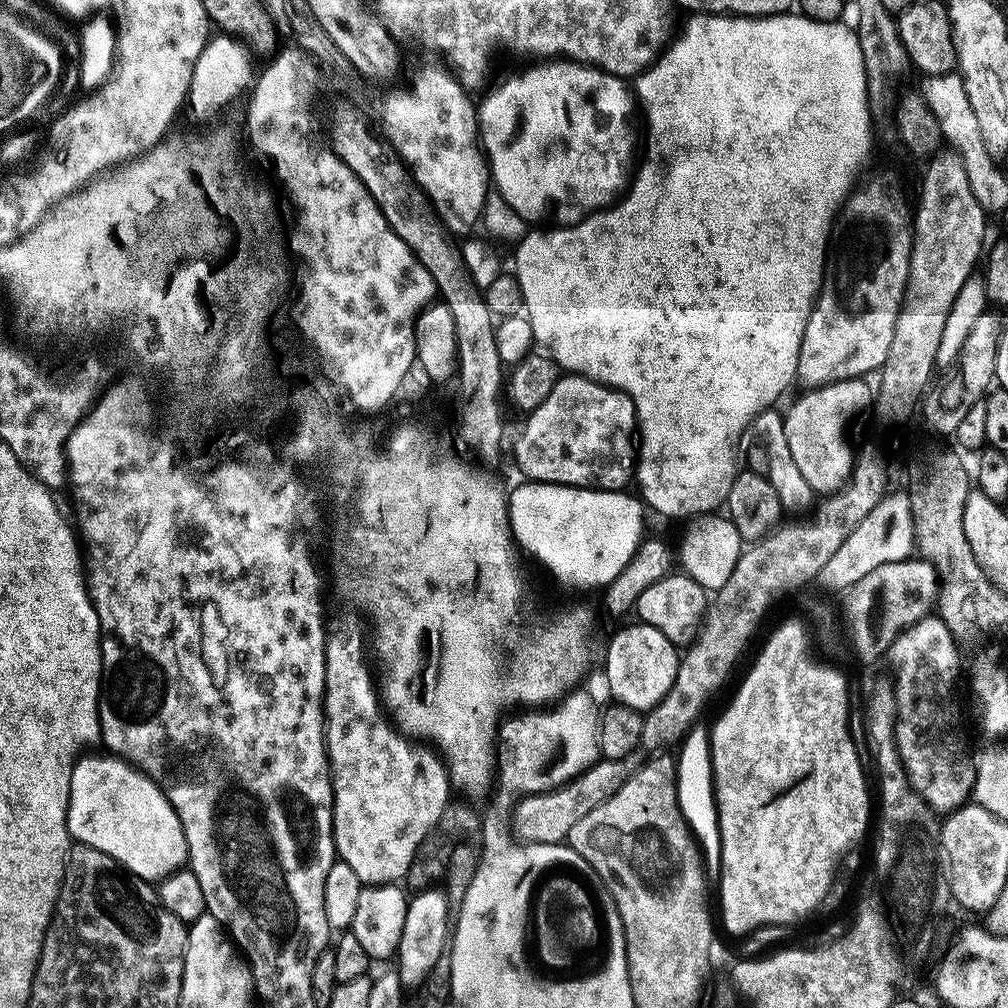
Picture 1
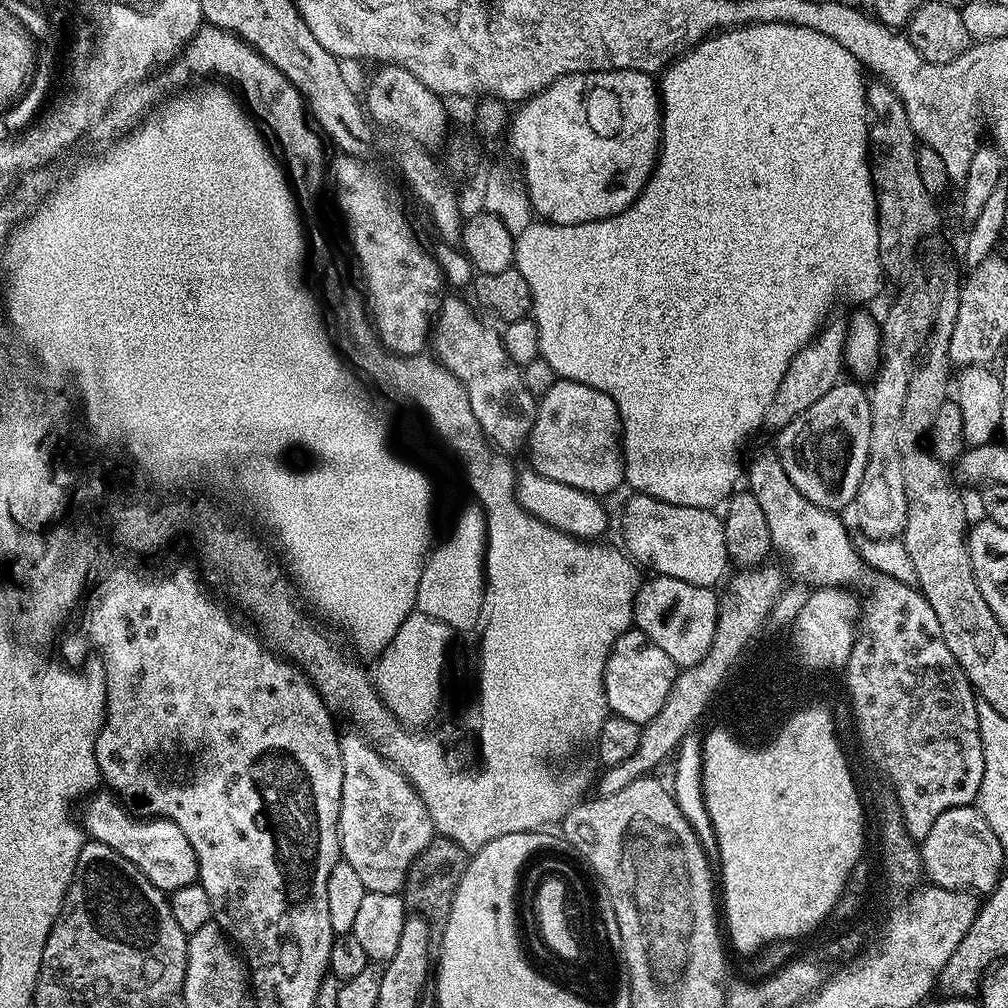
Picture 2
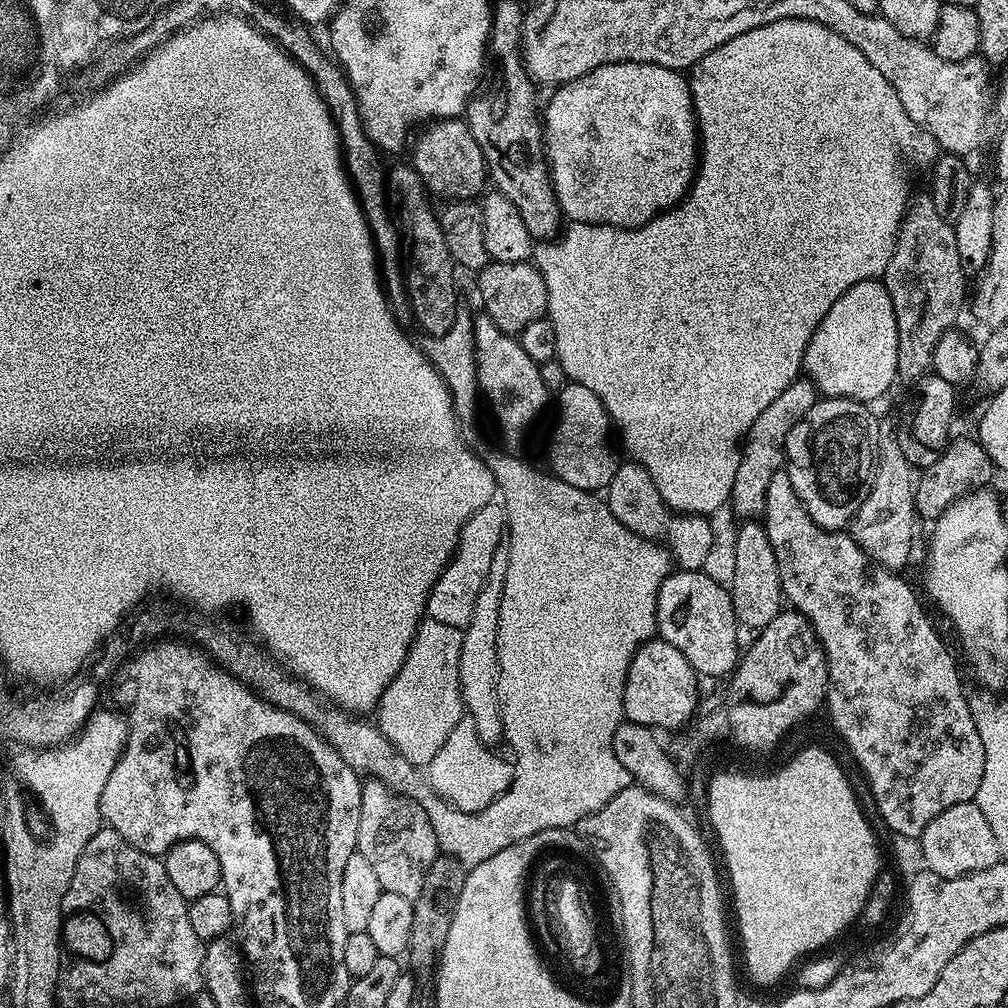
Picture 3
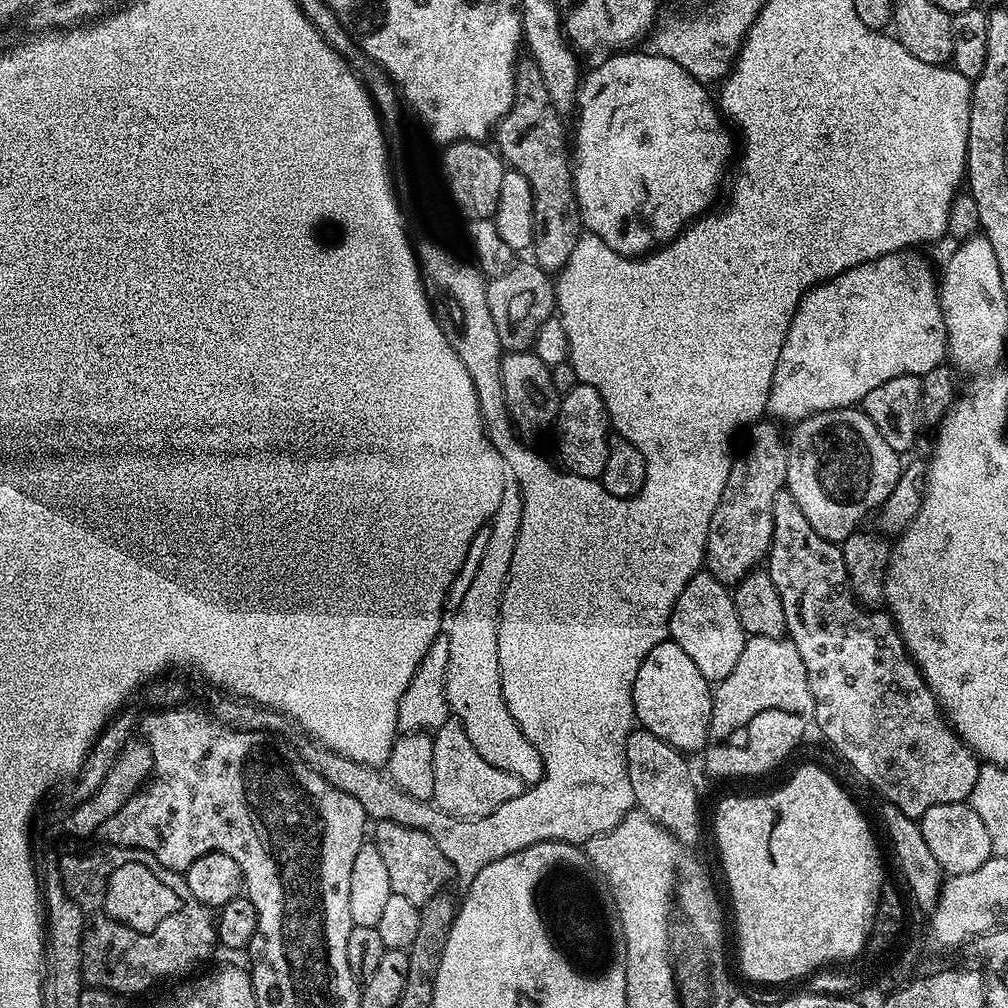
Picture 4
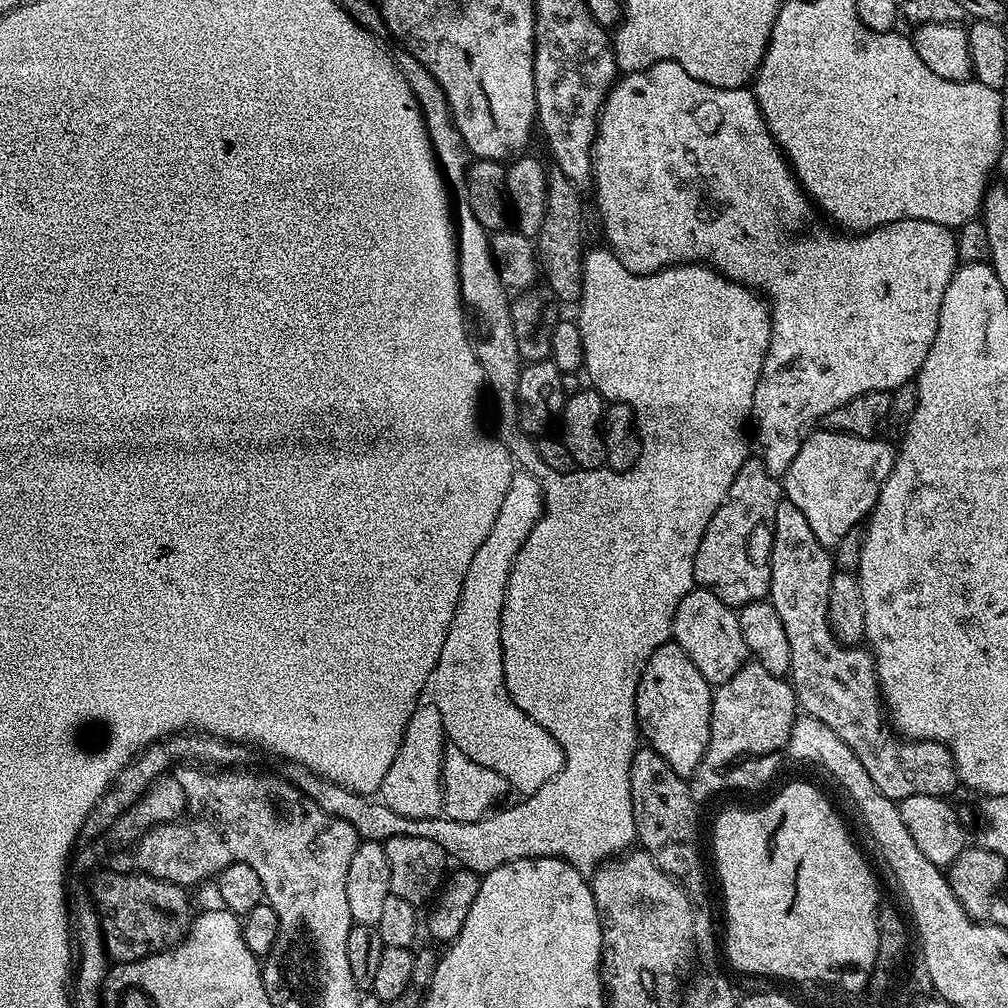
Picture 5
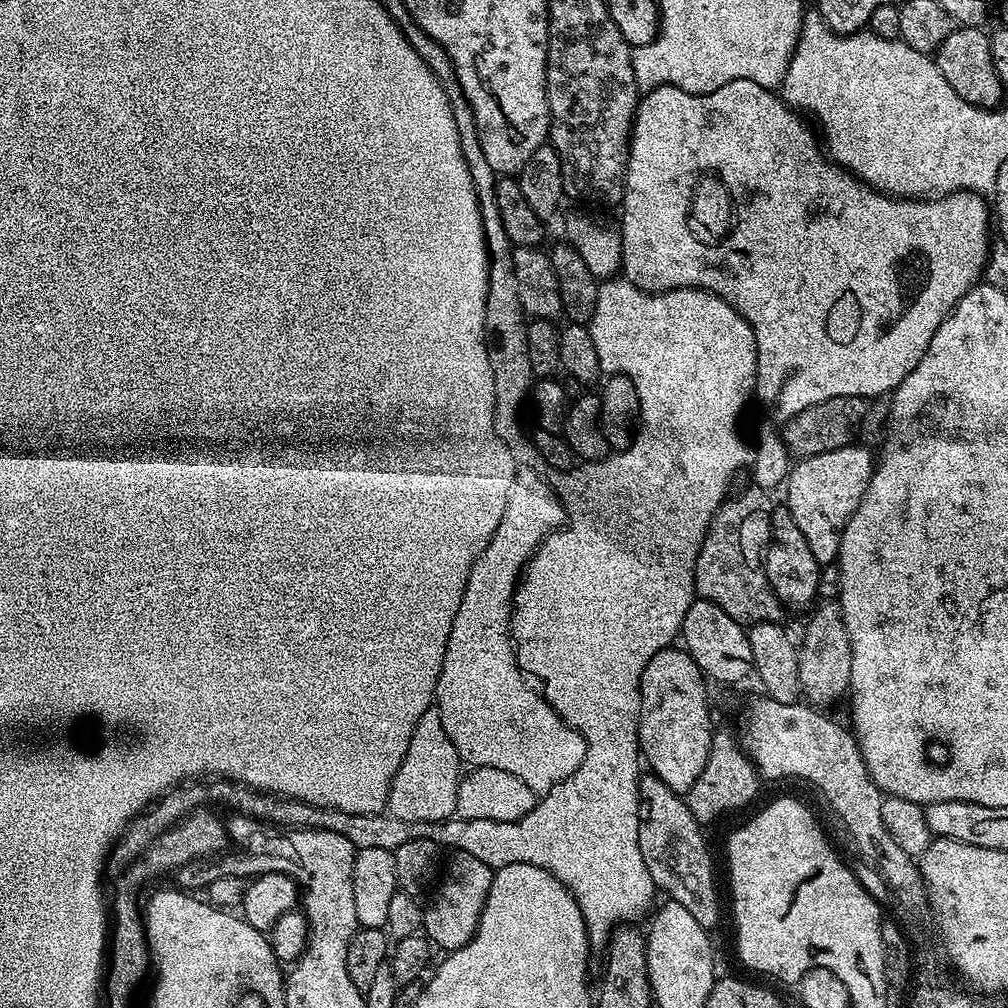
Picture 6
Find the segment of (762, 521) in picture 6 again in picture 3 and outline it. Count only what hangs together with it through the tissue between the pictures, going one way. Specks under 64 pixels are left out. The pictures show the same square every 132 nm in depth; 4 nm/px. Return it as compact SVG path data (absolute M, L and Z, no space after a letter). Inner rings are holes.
M798 378L790 386L786 386L786 390L782 390L778 398L774 398L774 402L770 402L770 406L766 406L766 410L758 414L758 418L754 418L742 441L740 461L734 474L734 486L730 497L730 508L733 508L740 518L756 518L763 513L770 478L774 478L774 474L781 471L786 464L786 438L796 421L804 417L806 410L810 410L810 406L814 406L817 399L818 393L811 380Z

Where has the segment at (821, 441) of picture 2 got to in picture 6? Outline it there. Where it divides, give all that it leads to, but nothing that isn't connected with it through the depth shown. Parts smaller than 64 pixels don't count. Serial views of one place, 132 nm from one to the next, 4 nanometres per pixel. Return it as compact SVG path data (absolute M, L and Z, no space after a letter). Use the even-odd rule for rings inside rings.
M856 442L838 450L826 450L826 454L814 454L797 459L791 465L786 481L786 489L788 488L786 506L790 510L794 522L798 522L798 530L802 530L806 542L810 545L810 551L821 566L828 566L831 560L833 563L839 557L840 536L844 532L846 522L860 504L860 499L866 494L866 486L870 486L873 467L873 449L861 446Z

